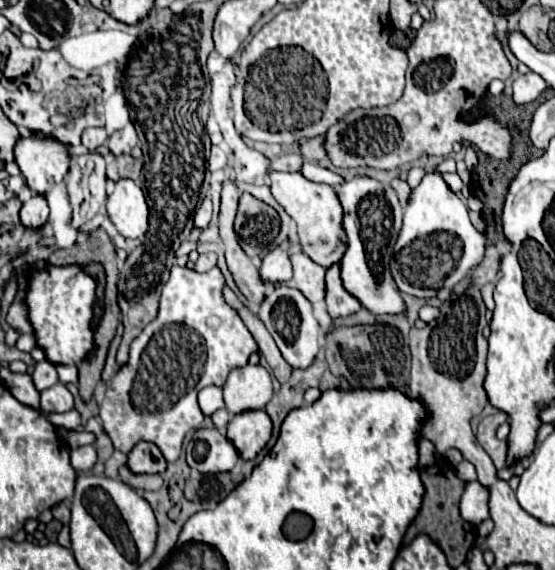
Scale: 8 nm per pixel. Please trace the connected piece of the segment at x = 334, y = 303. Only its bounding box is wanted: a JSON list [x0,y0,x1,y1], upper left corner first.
[326,263,360,319]

